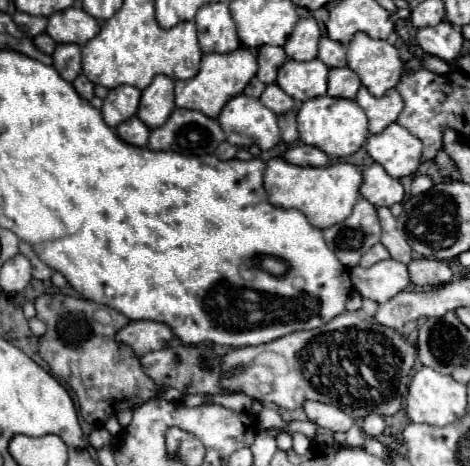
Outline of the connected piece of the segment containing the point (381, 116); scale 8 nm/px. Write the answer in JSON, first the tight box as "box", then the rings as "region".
{"box":[356,86,404,134],"region":[[[364,86],[358,90],[358,96],[356,96],[356,102],[360,104],[360,108],[366,112],[368,116],[368,124],[370,124],[370,134],[378,134],[382,132],[382,128],[386,128],[388,124],[396,122],[402,108],[404,108],[404,102],[402,102],[402,96],[392,88],[390,92],[386,92],[384,96],[376,98],[372,96]]]}

